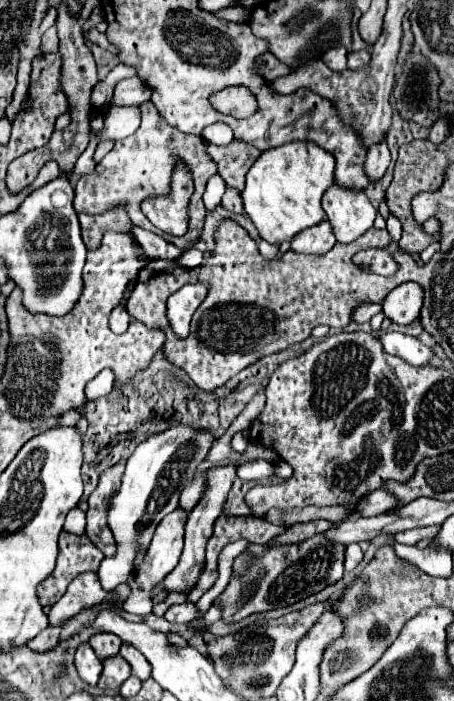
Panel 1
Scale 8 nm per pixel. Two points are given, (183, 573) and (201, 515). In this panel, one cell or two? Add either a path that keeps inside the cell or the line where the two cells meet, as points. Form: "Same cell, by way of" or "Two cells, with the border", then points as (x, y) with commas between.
Same cell, by way of (192, 519)

